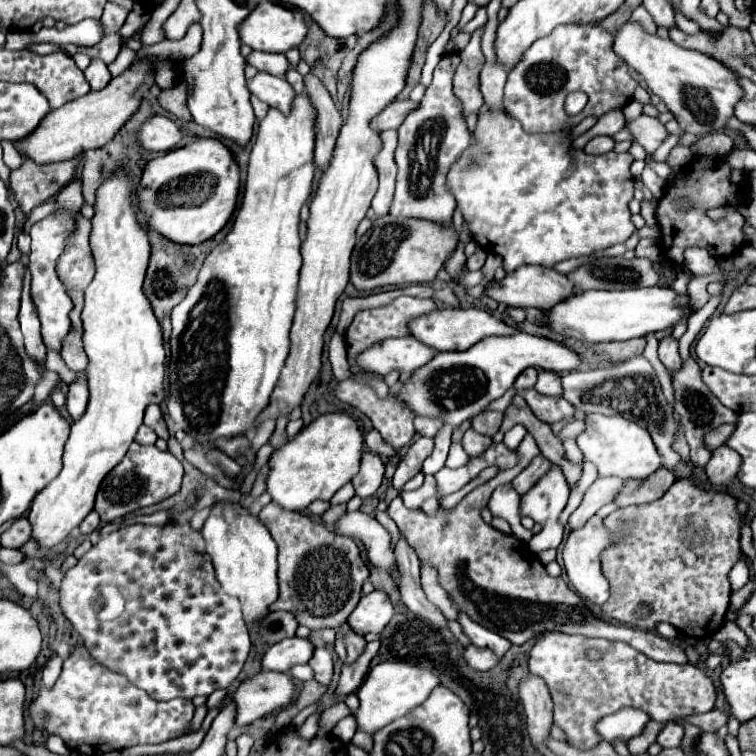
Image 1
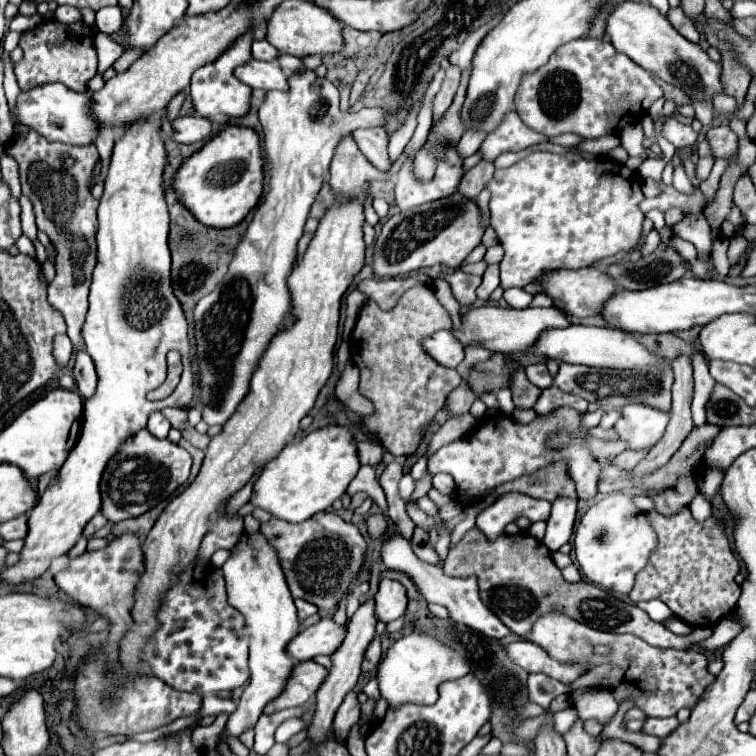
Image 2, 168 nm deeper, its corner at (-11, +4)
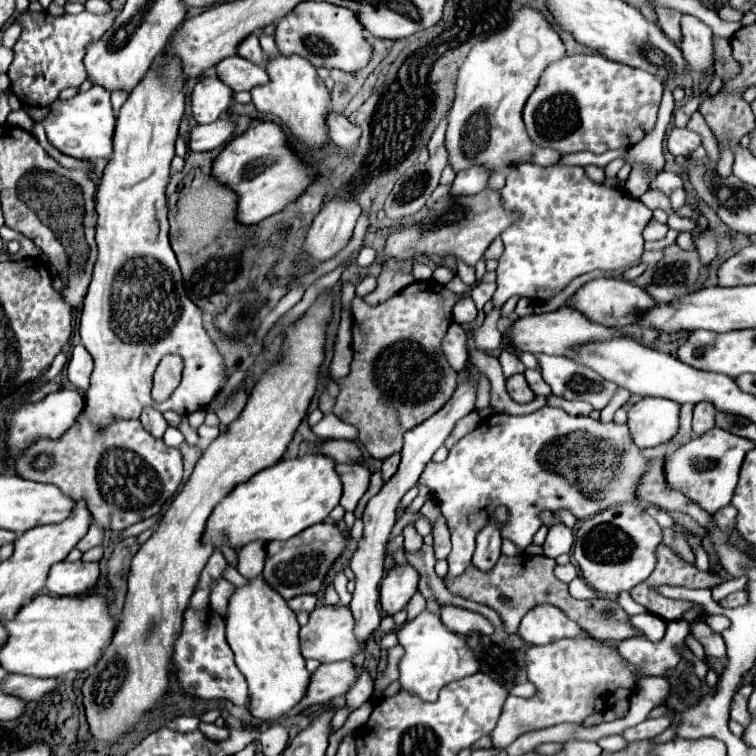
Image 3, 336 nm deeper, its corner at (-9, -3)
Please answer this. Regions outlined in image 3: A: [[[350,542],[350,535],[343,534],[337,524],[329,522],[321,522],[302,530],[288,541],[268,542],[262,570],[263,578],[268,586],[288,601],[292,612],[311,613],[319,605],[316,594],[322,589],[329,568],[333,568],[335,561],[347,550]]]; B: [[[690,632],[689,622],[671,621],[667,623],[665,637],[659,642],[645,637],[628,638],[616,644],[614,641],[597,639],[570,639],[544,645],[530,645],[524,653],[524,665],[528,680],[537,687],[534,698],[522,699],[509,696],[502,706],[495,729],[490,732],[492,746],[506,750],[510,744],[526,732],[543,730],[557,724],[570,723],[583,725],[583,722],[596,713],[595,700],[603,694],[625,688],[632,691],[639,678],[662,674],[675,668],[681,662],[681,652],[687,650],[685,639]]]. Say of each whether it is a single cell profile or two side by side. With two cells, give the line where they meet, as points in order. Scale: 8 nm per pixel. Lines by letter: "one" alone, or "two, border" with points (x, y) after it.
A: two, border (315, 595), (302, 593), (288, 601)
B: two, border (616, 649), (625, 660), (636, 668), (634, 672), (639, 677)

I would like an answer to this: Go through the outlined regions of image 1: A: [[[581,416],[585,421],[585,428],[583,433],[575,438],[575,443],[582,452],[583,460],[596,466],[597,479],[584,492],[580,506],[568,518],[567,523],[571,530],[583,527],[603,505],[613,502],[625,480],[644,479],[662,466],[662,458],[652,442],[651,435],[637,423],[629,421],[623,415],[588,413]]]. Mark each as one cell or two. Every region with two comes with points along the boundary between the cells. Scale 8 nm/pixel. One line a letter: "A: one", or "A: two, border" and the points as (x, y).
A: two, border (597, 478), (612, 475), (624, 480)

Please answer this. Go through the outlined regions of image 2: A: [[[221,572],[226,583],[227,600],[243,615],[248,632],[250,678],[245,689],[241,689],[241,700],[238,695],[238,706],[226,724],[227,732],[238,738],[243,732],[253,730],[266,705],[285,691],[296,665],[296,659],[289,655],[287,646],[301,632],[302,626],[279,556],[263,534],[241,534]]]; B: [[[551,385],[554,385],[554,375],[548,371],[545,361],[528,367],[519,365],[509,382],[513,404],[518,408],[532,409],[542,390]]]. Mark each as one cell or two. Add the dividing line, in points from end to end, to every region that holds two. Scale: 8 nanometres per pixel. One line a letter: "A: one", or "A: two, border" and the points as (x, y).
A: one
B: two, border (526, 367), (526, 376), (541, 390)

